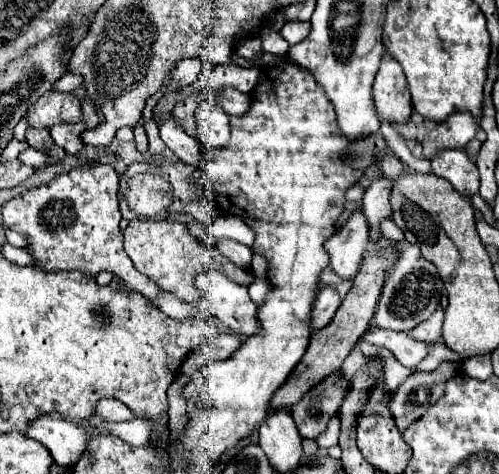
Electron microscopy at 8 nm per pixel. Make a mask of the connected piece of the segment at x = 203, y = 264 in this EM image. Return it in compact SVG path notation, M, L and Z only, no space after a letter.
M132 219L124 231L124 251L132 259L134 267L142 271L148 279L152 279L160 291L172 293L180 301L200 301L202 291L196 289L196 275L208 269L220 269L232 281L238 281L242 287L250 287L254 283L254 273L250 269L242 269L234 265L230 259L222 257L216 249L204 247L182 221L154 221L154 219Z

